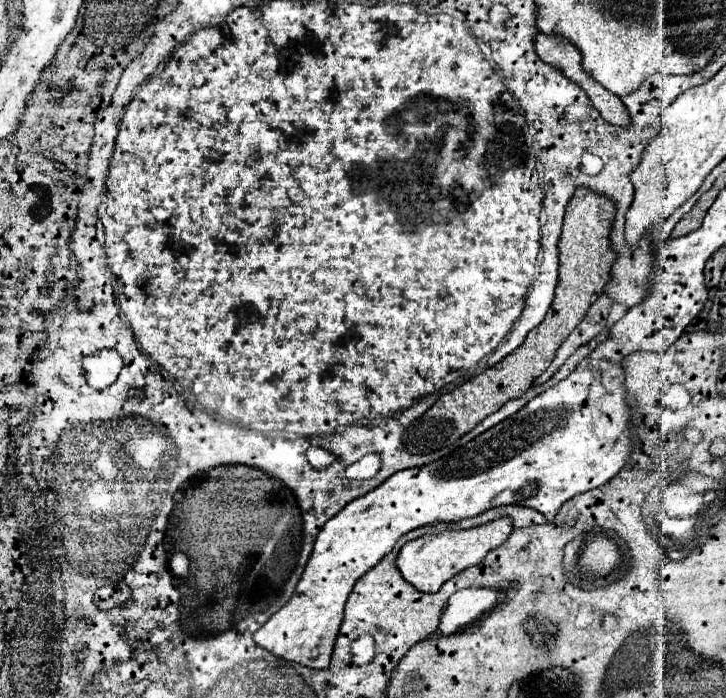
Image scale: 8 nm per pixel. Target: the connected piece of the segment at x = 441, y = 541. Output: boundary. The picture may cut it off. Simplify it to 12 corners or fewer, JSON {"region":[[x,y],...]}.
{"region":[[505,515],[465,531],[407,541],[405,581],[437,593],[513,531]]}

